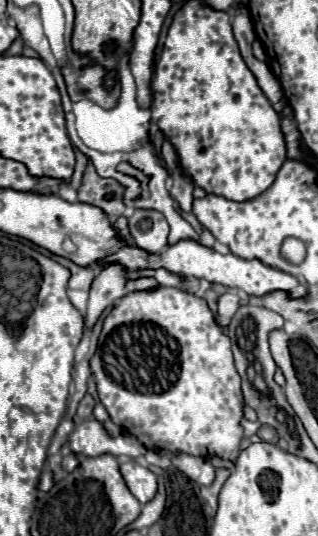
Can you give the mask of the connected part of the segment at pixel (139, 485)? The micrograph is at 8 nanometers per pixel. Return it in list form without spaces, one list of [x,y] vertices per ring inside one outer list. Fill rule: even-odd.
[[[127,461],[121,465],[121,475],[129,487],[129,491],[139,499],[141,505],[151,501],[157,493],[157,477],[143,465],[135,461]]]

